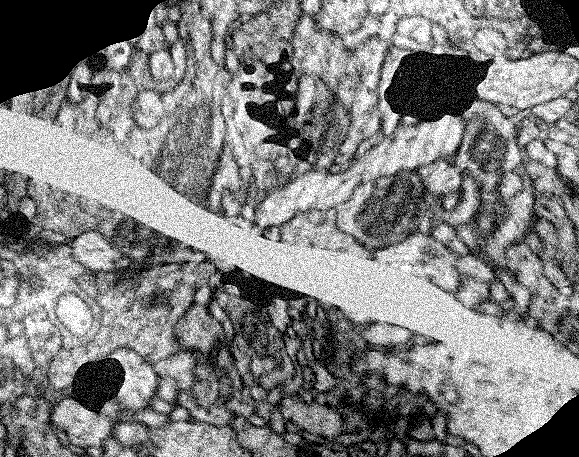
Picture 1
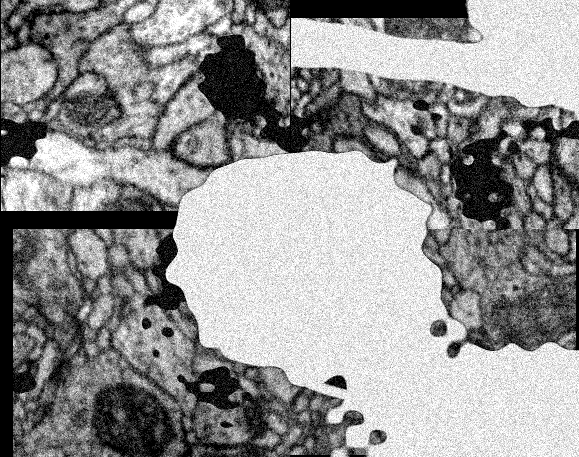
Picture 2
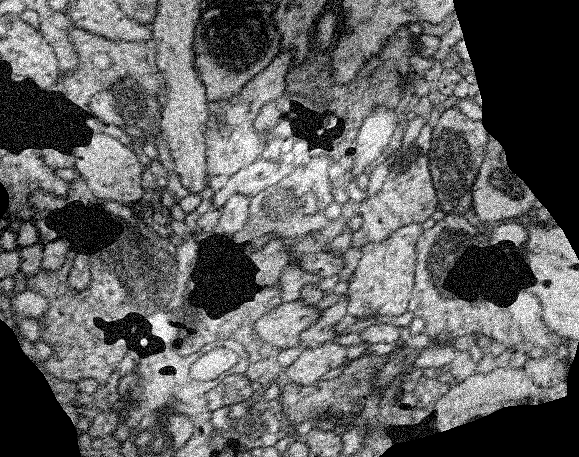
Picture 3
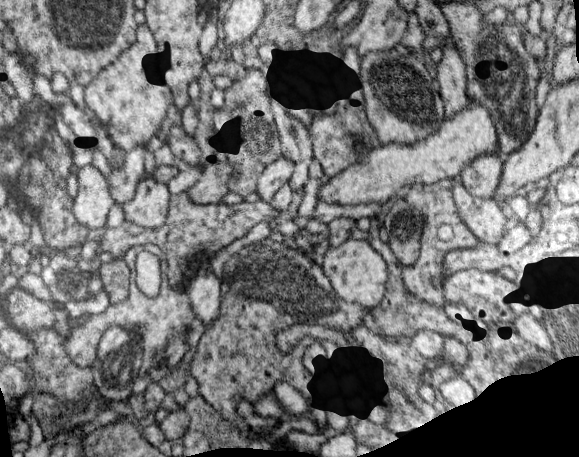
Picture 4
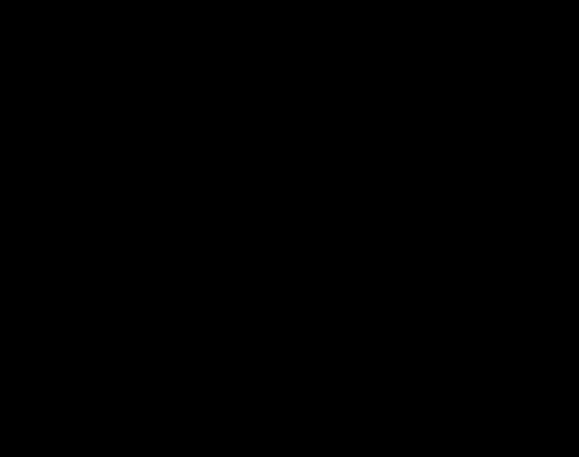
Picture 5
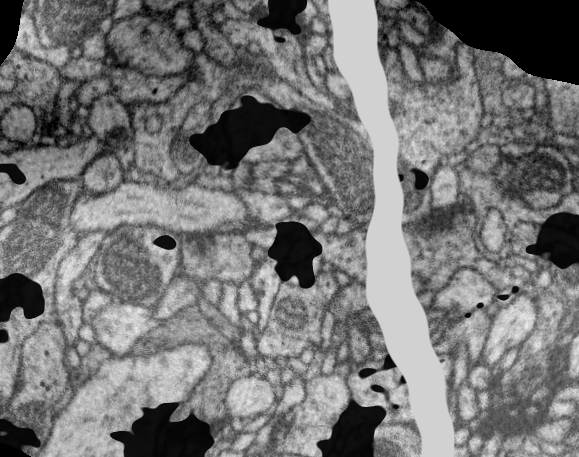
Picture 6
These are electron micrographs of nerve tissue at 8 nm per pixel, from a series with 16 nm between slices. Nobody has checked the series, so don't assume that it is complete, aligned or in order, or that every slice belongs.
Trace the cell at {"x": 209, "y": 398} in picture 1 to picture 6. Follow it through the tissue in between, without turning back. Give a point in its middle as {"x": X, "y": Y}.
{"x": 359, "y": 346}

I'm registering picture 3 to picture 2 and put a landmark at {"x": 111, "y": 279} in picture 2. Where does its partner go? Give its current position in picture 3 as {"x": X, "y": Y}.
{"x": 342, "y": 336}

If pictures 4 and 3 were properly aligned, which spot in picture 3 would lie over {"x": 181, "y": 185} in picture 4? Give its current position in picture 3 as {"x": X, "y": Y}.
{"x": 287, "y": 289}

